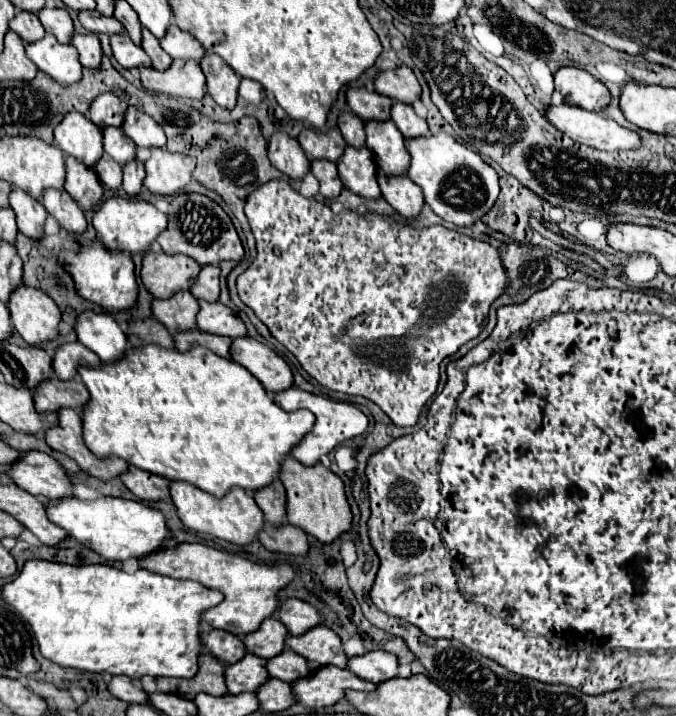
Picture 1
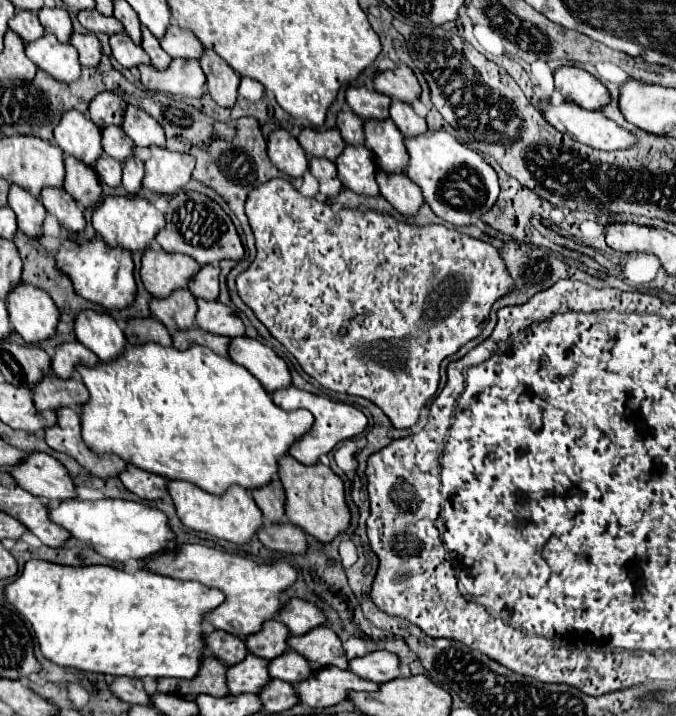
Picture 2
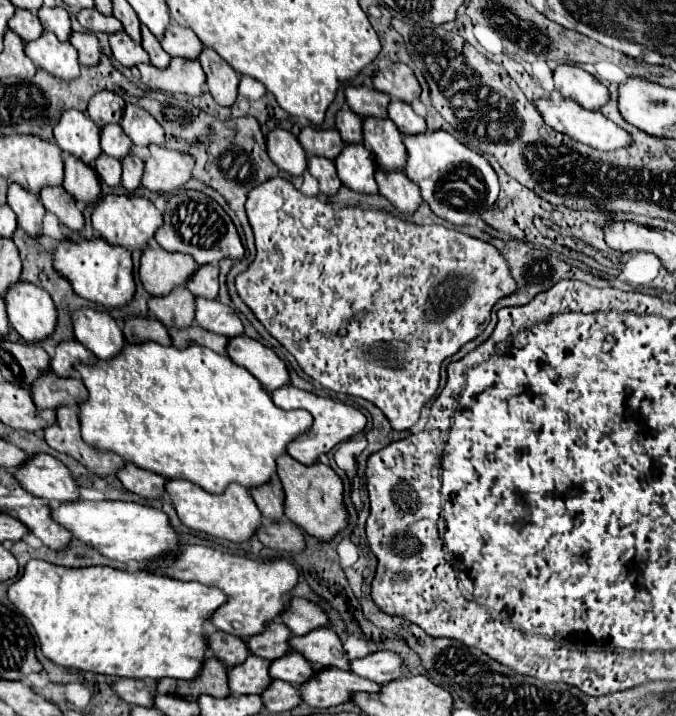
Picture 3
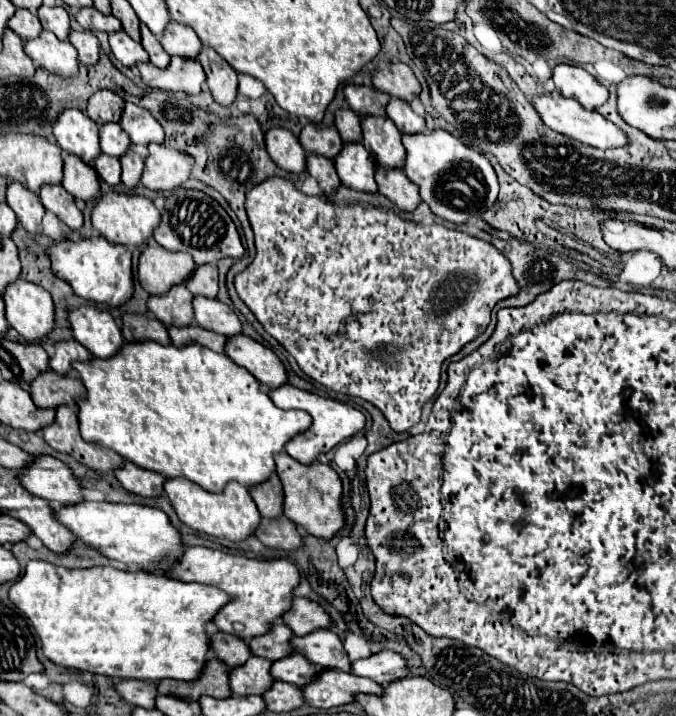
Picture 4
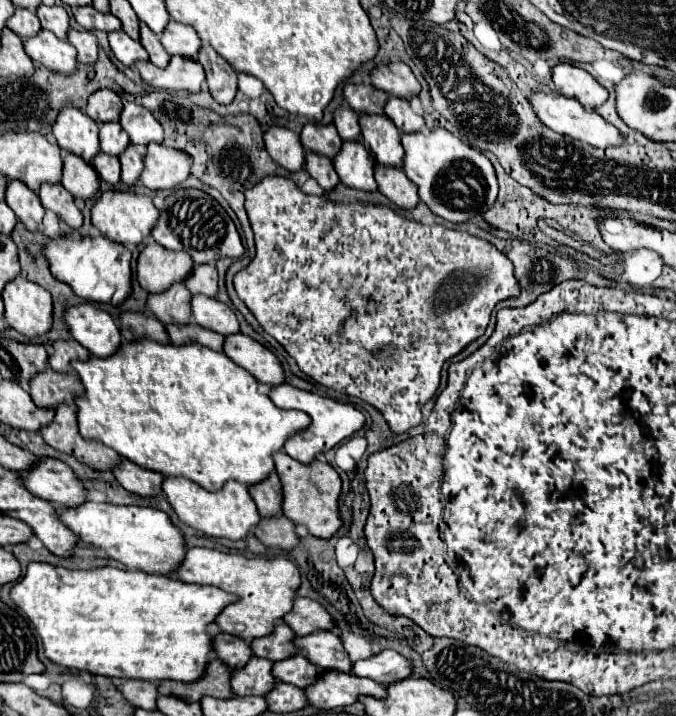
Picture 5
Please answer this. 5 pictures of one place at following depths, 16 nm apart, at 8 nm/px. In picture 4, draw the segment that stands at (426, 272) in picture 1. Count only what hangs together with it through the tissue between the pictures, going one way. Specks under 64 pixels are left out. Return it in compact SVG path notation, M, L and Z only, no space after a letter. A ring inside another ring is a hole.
M268 178L264 180L264 184L258 184L256 188L252 188L252 192L248 192L246 196L246 212L248 212L248 220L256 238L256 258L234 280L240 300L252 310L252 314L266 328L266 332L274 336L296 358L304 374L308 374L310 378L314 378L316 382L320 382L322 386L330 390L344 392L348 396L358 396L362 400L372 402L376 408L382 410L382 414L390 420L392 430L396 432L410 430L420 420L422 406L438 390L442 362L448 356L456 354L466 342L474 340L488 326L490 312L498 300L518 292L518 284L512 278L508 260L504 260L504 256L492 244L480 238L468 236L458 230L450 230L440 224L432 224L432 226L414 224L414 222L398 218L394 212L386 208L362 208L360 204L334 208L334 204L328 200L302 194L286 178Z

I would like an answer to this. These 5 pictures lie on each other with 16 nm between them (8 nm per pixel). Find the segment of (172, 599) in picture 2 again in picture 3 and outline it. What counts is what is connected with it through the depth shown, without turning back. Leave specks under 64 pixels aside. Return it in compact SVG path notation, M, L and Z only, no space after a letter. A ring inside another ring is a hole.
M30 560L22 576L8 586L6 594L8 600L32 622L42 654L54 664L108 676L154 680L192 680L198 676L202 660L206 658L206 634L202 624L206 616L226 602L226 594L218 588L200 582L174 580L150 570L126 572L112 566L66 568L44 560Z

